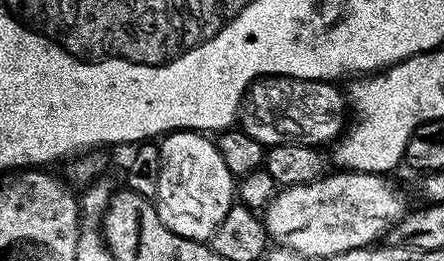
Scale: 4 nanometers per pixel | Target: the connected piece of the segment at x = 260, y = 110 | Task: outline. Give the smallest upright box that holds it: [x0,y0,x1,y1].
[238,76,345,146]

